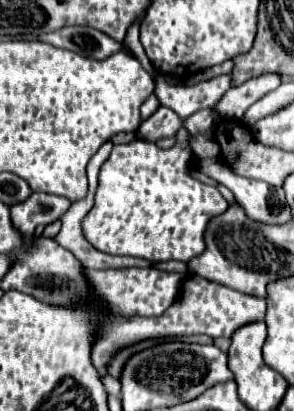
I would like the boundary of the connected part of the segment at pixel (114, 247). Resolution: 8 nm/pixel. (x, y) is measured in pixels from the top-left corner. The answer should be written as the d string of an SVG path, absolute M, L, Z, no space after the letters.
M186 128L178 130L176 144L170 150L162 150L156 144L148 144L140 138L130 144L116 144L110 158L102 164L98 174L98 190L94 196L94 206L82 222L88 242L100 252L118 256L140 256L152 262L182 260L188 262L200 256L206 248L204 234L208 224L226 212L226 200L216 190L216 186L204 184L194 178L194 150L190 146L190 132Z

